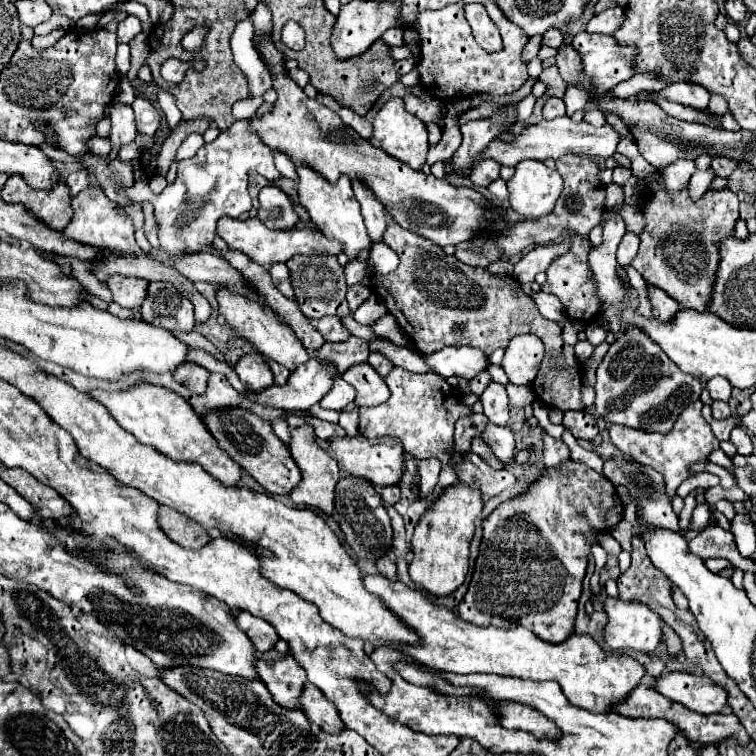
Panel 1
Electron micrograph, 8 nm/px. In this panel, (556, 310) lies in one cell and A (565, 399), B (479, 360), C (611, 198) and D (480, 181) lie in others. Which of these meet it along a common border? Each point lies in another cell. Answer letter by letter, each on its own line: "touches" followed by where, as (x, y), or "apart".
A: touches (542, 315)
B: apart
C: apart
D: apart

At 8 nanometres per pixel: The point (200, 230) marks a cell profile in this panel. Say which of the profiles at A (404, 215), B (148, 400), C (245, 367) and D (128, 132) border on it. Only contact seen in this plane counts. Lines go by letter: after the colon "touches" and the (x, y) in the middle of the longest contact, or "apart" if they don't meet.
A: touches (260, 138)
B: apart
C: apart
D: apart

